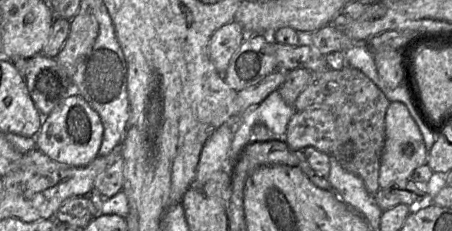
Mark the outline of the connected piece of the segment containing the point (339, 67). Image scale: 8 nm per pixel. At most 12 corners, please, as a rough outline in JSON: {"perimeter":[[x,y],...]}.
{"perimeter":[[345,52],[311,72],[295,111],[324,109],[337,121],[330,156],[378,178],[390,101]]}

